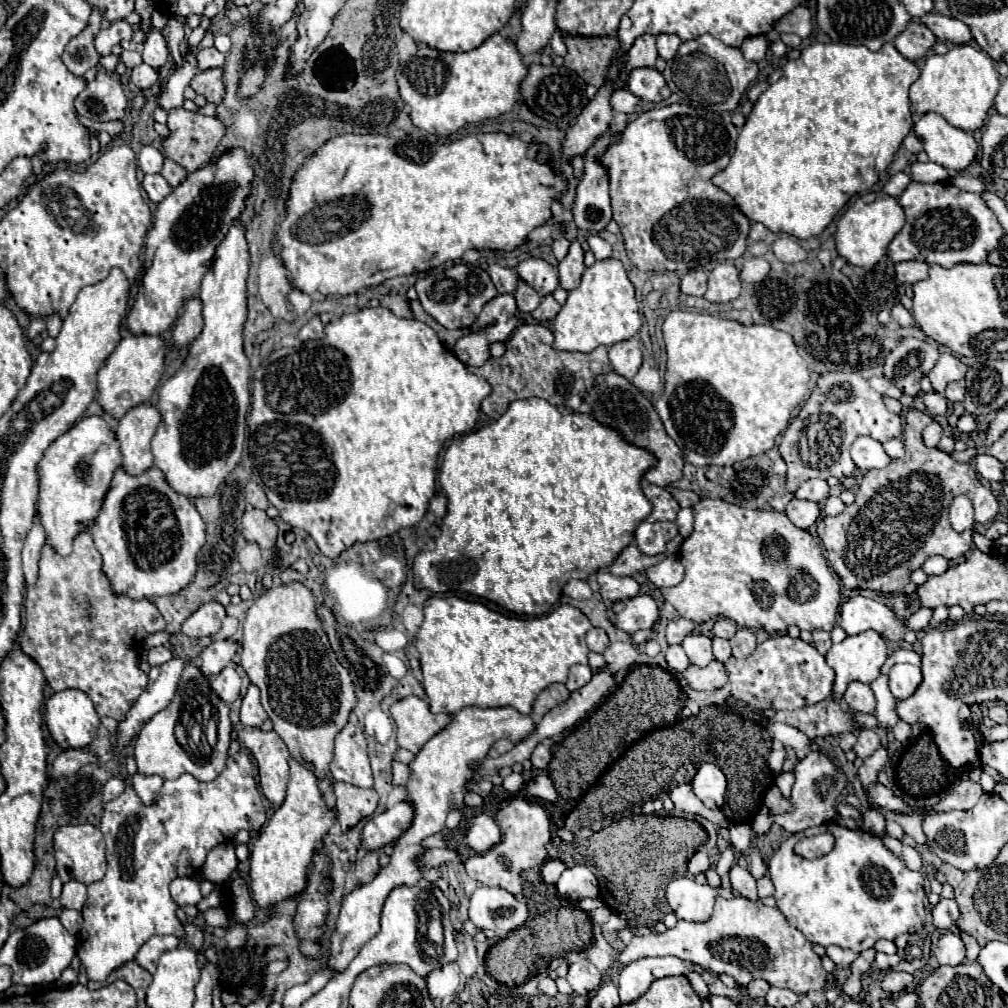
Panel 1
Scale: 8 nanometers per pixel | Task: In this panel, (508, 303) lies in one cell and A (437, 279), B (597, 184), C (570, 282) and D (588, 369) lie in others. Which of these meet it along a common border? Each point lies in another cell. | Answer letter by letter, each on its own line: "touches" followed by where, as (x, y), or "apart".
A: touches (482, 309)
B: apart
C: apart
D: touches (479, 366)

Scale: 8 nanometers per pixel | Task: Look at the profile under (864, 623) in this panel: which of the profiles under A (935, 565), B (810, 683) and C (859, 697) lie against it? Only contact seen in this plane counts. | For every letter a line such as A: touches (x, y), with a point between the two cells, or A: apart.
A: apart
B: apart
C: apart

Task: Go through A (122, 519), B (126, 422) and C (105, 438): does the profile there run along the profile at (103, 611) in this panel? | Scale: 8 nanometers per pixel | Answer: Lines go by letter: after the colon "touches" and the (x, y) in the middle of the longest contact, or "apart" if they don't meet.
A: touches (106, 574)
B: apart
C: touches (71, 544)

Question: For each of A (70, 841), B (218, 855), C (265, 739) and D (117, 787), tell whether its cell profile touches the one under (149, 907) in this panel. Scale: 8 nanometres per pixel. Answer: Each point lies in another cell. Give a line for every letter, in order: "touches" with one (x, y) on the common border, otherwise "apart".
A: touches (105, 855)
B: touches (210, 850)
C: touches (254, 770)
D: touches (117, 796)

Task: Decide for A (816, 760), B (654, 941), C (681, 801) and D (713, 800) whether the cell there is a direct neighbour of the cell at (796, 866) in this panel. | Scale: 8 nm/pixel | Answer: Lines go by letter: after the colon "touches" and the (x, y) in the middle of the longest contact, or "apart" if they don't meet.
A: touches (813, 826)
B: touches (794, 928)
C: apart
D: apart

